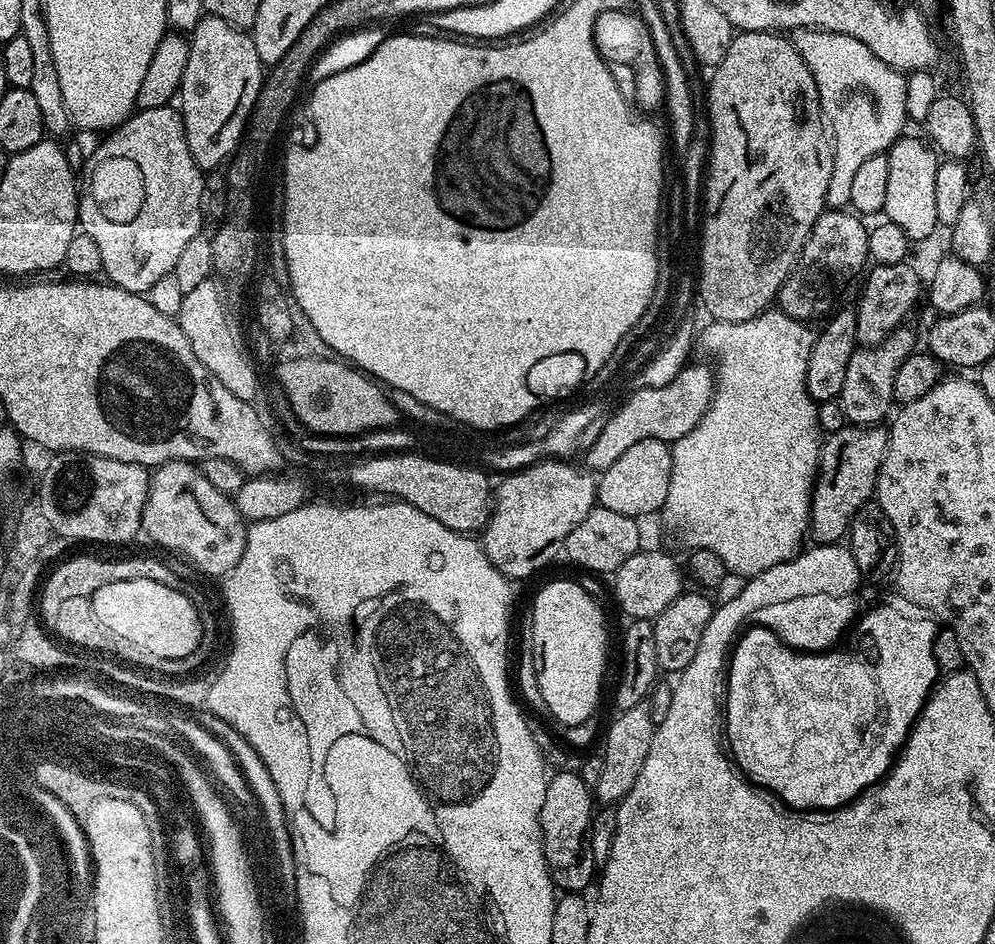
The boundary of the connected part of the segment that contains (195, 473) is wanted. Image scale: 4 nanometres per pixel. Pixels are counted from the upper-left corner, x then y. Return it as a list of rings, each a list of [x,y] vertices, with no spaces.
[[[172,460],[159,465],[151,473],[142,532],[149,541],[158,539],[173,547],[184,548],[190,555],[187,561],[189,565],[197,564],[201,573],[212,566],[216,568],[216,578],[218,568],[226,569],[226,562],[222,562],[222,558],[242,558],[248,536],[246,522],[236,509],[235,499],[216,489],[214,482],[206,478],[203,467],[187,460]]]

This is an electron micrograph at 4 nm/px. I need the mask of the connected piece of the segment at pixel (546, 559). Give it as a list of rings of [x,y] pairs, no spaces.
[[[560,458],[541,459],[529,464],[527,468],[505,475],[504,481],[495,485],[492,514],[482,529],[482,547],[490,562],[509,581],[524,580],[527,576],[542,571],[556,555],[559,557],[570,530],[574,530],[574,526],[578,526],[578,522],[582,522],[582,518],[586,518],[586,514],[590,514],[597,503],[597,477],[583,467],[575,468],[572,464],[563,464],[564,462]]]

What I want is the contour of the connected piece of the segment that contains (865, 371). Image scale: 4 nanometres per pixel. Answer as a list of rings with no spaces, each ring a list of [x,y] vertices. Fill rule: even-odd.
[[[908,326],[894,329],[881,344],[857,347],[850,358],[850,366],[846,366],[846,378],[838,397],[849,425],[876,426],[889,419],[894,408],[894,378],[898,375],[898,366],[902,366],[917,348],[916,336]]]

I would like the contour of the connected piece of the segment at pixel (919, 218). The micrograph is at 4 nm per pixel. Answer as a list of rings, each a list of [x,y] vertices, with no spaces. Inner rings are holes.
[[[905,134],[886,153],[890,162],[890,175],[889,181],[886,182],[886,206],[883,215],[890,222],[894,222],[894,226],[902,226],[902,230],[906,230],[908,239],[912,242],[926,239],[938,228],[938,210],[934,199],[934,174],[938,156],[923,139],[921,140],[915,140],[911,134]]]

